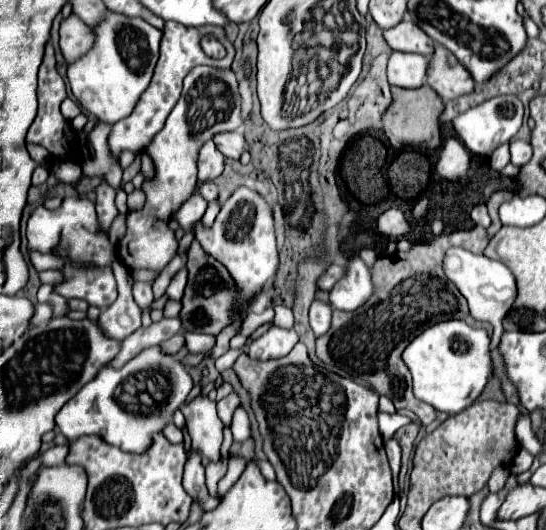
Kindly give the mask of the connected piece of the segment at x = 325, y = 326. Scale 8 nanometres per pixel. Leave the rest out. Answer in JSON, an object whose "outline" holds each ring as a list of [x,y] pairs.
{"outline":[[[313,300],[311,308],[309,308],[309,324],[315,332],[315,336],[323,336],[329,330],[331,324],[331,304],[323,302],[323,300]]]}

